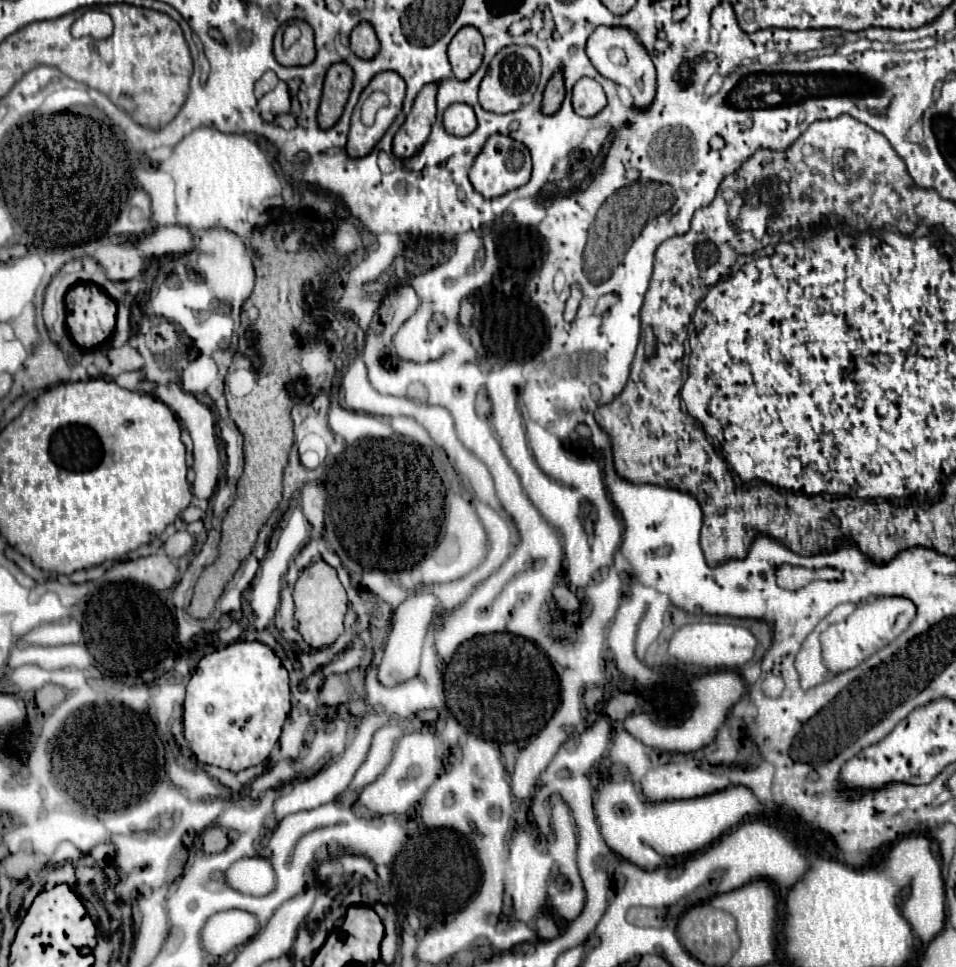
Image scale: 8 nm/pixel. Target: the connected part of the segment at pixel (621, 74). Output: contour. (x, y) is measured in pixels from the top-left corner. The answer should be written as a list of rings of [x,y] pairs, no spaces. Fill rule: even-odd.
[[[599,26],[587,40],[587,56],[591,64],[609,80],[629,88],[637,108],[647,106],[655,96],[655,66],[647,48],[639,42],[637,34],[625,26]]]

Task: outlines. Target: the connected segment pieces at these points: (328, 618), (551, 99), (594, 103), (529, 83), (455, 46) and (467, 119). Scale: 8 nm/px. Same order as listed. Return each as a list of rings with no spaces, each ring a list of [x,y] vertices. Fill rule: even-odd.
[[[317,560],[309,568],[305,568],[295,582],[293,590],[295,598],[295,618],[299,622],[299,632],[303,640],[311,648],[329,646],[337,640],[337,636],[343,632],[343,616],[347,612],[347,594],[343,584],[339,582],[337,570],[329,566],[325,560]]]
[[[555,72],[551,80],[547,82],[545,94],[543,94],[543,112],[545,114],[555,114],[565,98],[565,86],[563,86],[563,72]]]
[[[581,78],[573,86],[573,108],[579,116],[593,116],[607,104],[601,84],[593,78]]]
[[[505,46],[489,64],[489,70],[479,88],[479,104],[495,114],[507,114],[529,104],[539,84],[541,56],[531,46]]]
[[[463,26],[449,44],[449,62],[459,80],[467,80],[483,60],[483,36],[473,26]]]
[[[451,104],[451,108],[443,114],[443,126],[453,136],[469,136],[477,128],[473,108],[467,104]]]

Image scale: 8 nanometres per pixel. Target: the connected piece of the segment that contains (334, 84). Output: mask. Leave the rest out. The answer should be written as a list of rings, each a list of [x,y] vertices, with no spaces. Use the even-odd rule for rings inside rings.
[[[335,62],[325,74],[323,98],[317,112],[317,120],[323,130],[331,128],[341,118],[351,86],[353,86],[353,70],[345,62]]]

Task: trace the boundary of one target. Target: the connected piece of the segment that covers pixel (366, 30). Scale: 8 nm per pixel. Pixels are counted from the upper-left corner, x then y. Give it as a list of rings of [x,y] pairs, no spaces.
[[[361,22],[351,32],[351,50],[365,60],[371,60],[379,50],[379,40],[369,22]]]

